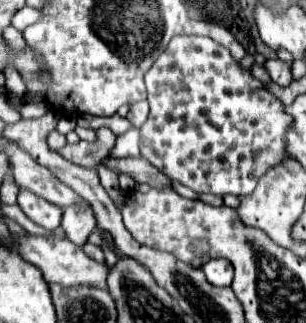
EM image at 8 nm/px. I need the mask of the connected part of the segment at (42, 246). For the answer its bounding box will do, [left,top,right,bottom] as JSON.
[17,235,107,285]

